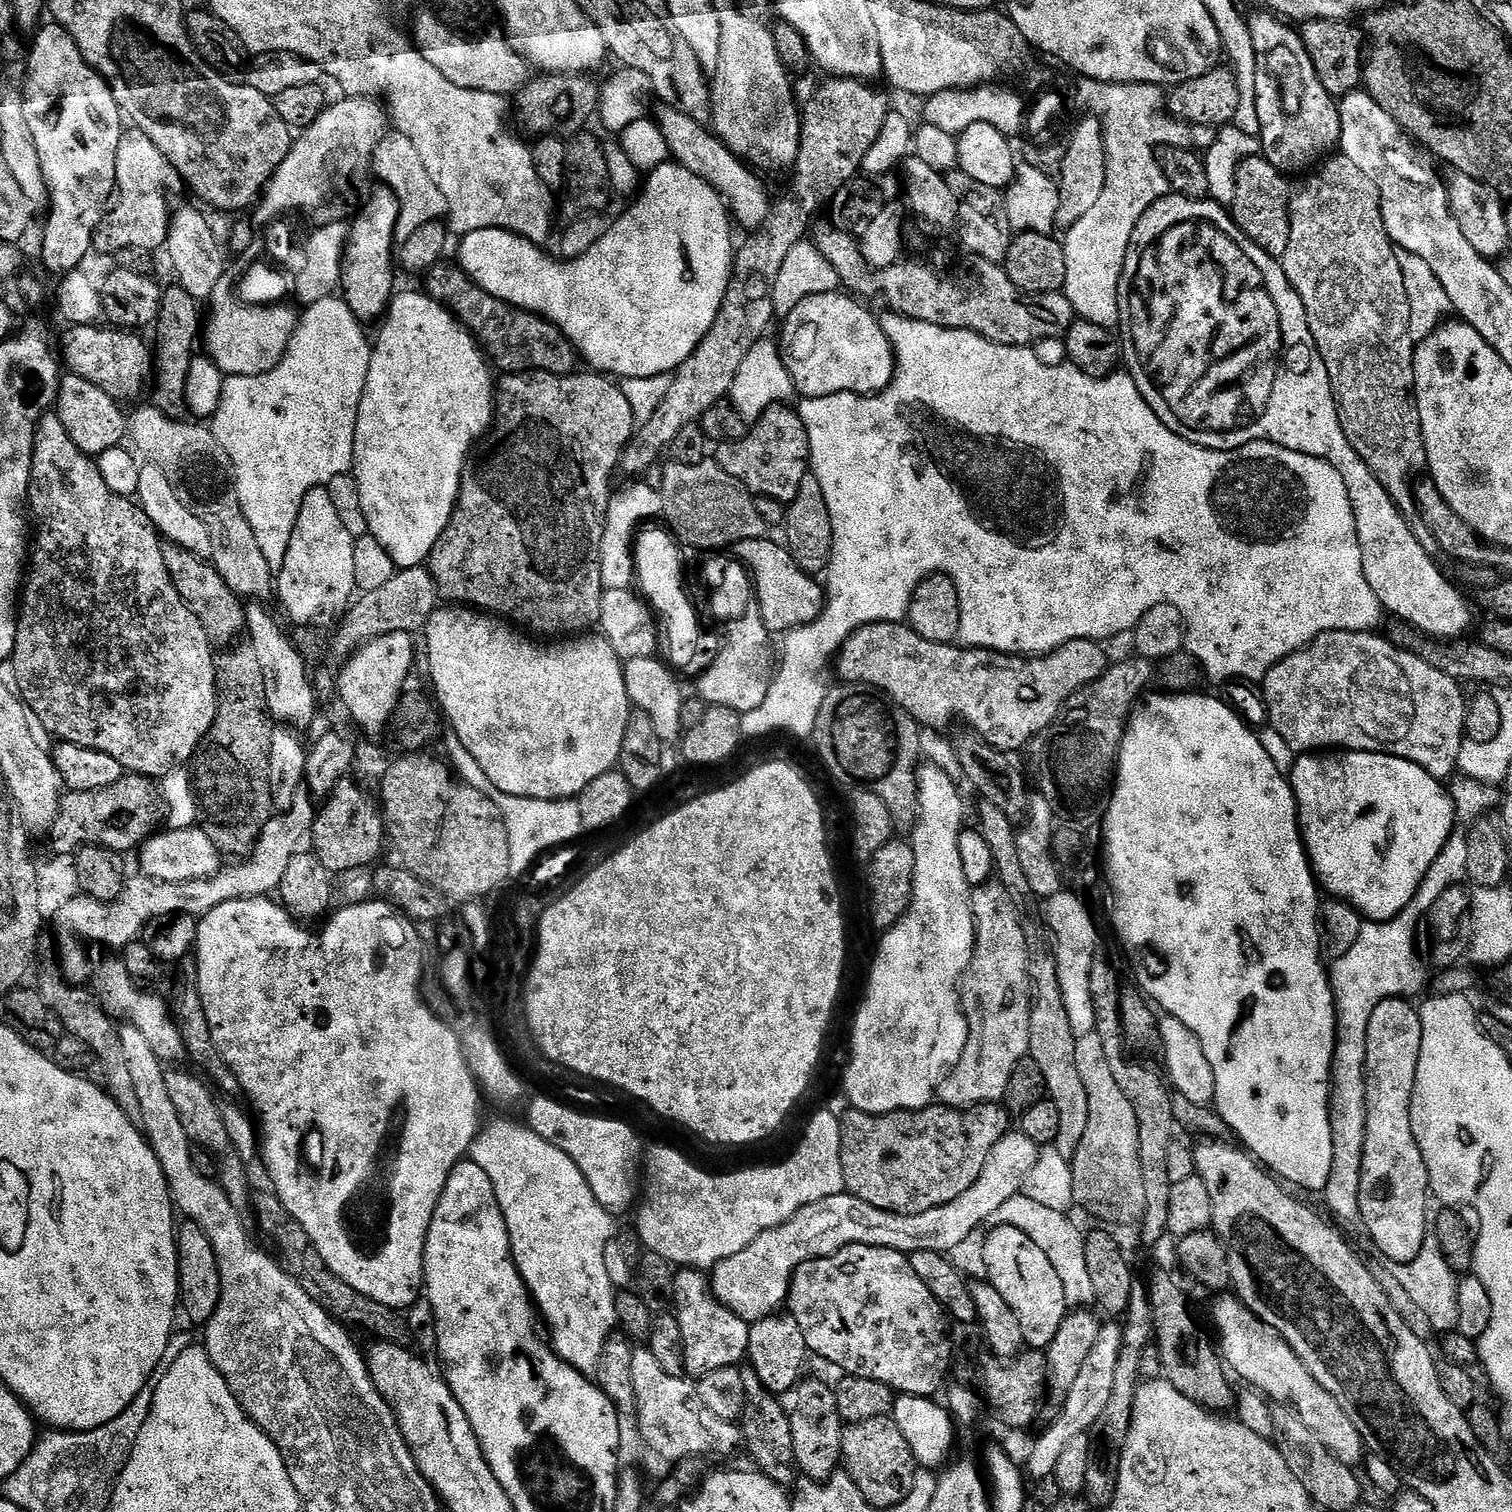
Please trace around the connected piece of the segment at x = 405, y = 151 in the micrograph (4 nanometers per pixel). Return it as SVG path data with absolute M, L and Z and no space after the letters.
M397 132L387 133L375 148L373 171L378 178L380 176L383 179L381 181L387 187L396 193L396 200L399 202L400 208L393 239L397 243L410 238L410 235L414 234L419 226L435 223L447 213L448 203L445 200L445 195L430 178L425 163L422 162L421 155L416 151L414 144L410 142L410 138Z

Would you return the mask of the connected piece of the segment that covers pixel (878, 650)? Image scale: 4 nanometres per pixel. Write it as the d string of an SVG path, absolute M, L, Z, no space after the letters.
M901 622L899 624L867 624L862 626L858 631L852 634L848 640L841 646L838 655L834 660L834 668L840 671L841 681L847 682L852 686L871 686L873 689L879 690L881 693L889 692L892 695L891 703L897 709L904 709L909 712L917 720L917 722L925 729L944 730L951 720L965 720L969 724L971 731L975 735L982 737L985 742L992 744L999 752L1007 752L1015 754L1019 748L1027 749L1031 740L1040 731L1049 731L1061 719L1064 712L1064 703L1071 698L1078 690L1082 690L1086 686L1090 686L1090 682L1094 682L1105 672L1110 666L1110 659L1104 653L1105 645L1095 640L1075 640L1074 642L1066 642L1060 648L1055 648L1043 656L1034 656L1025 658L1015 654L1005 654L1003 652L989 652L986 648L970 648L967 646L959 646L956 648L955 643L951 644L935 644L926 638L922 638L911 626Z

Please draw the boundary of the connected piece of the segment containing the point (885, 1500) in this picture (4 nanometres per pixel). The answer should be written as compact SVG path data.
M891 1415L847 1425L840 1443L840 1450L847 1475L851 1476L853 1482L858 1486L858 1490L862 1490L866 1502L873 1510L880 1510L880 1508L887 1510L898 1505L913 1489L918 1463L910 1446L907 1445L906 1438L902 1436L902 1430L895 1424Z

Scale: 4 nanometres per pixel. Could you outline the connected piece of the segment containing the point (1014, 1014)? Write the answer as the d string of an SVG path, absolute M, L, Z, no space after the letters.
M989 880L975 887L970 894L971 914L976 926L976 950L972 953L969 968L960 987L960 1008L964 1012L969 1034L957 1066L955 1063L951 1074L945 1075L940 1081L935 1094L935 1099L949 1108L963 1110L978 1104L1003 1101L1010 1075L1030 1053L1026 995L1031 992L1032 987L1027 972L1026 940L1010 891L1003 883L1000 884L996 880Z

